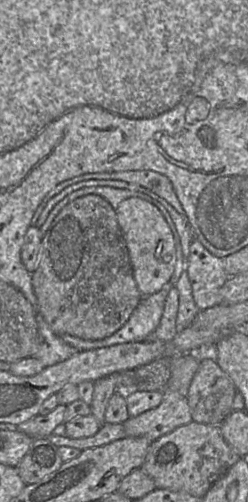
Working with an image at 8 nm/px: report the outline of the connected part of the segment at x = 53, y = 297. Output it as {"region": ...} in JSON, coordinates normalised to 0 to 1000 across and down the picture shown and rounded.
{"region":[[[347,386],[310,392],[258,410],[230,426],[190,460],[165,472],[161,510],[141,538],[125,544],[125,556],[157,618],[206,657],[230,667],[270,665],[331,675],[391,677],[460,665],[508,643],[536,618],[560,606],[573,592],[581,592],[565,584],[536,552],[528,524],[472,440],[468,420],[427,396],[391,386]]]}

